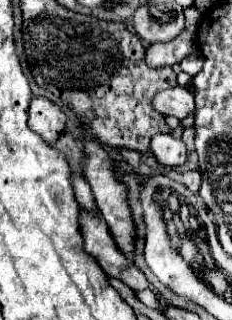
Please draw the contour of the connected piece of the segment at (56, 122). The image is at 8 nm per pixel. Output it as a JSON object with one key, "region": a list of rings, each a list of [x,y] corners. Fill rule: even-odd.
{"region":[[[35,97],[29,107],[29,129],[39,133],[47,143],[55,143],[65,129],[65,113],[47,97]]]}

